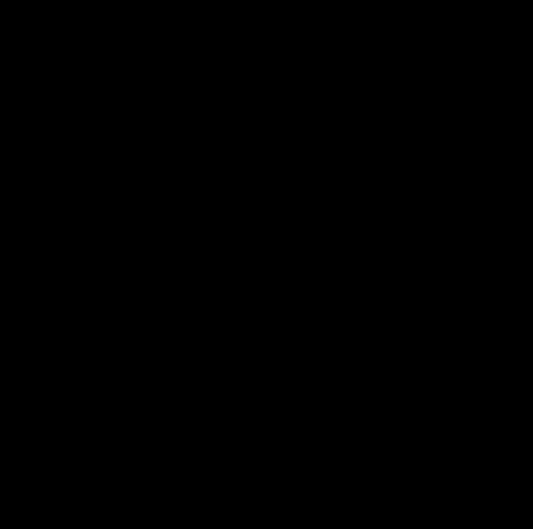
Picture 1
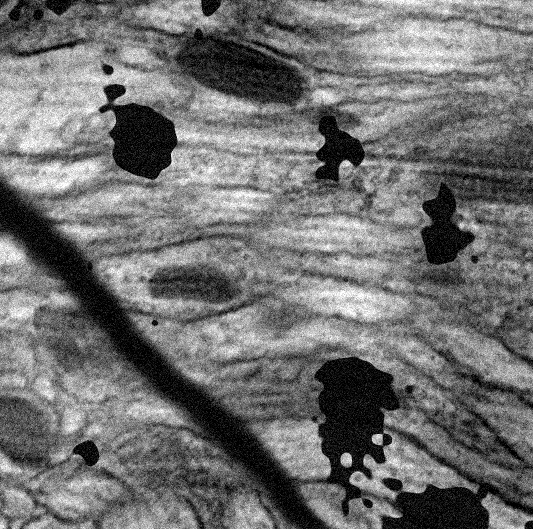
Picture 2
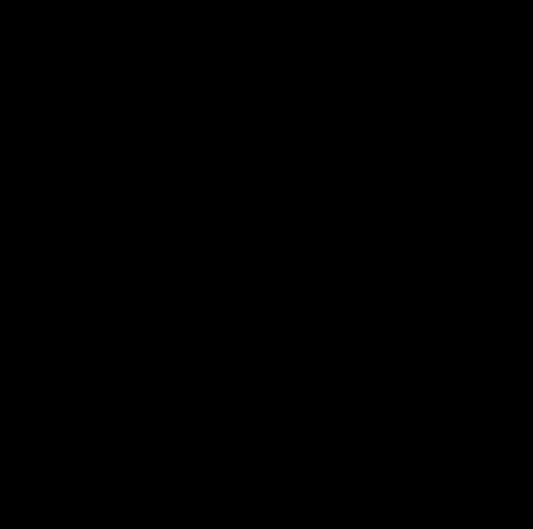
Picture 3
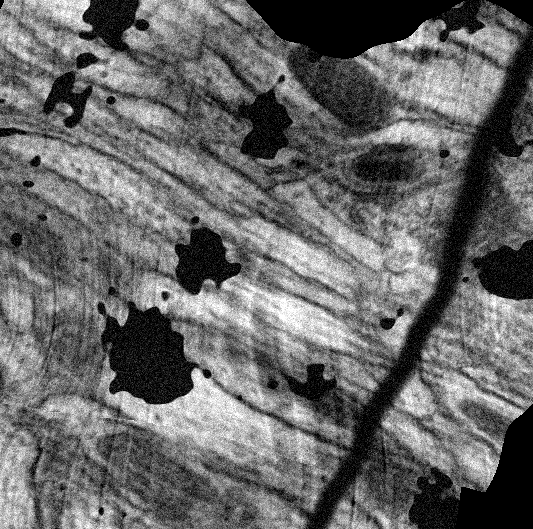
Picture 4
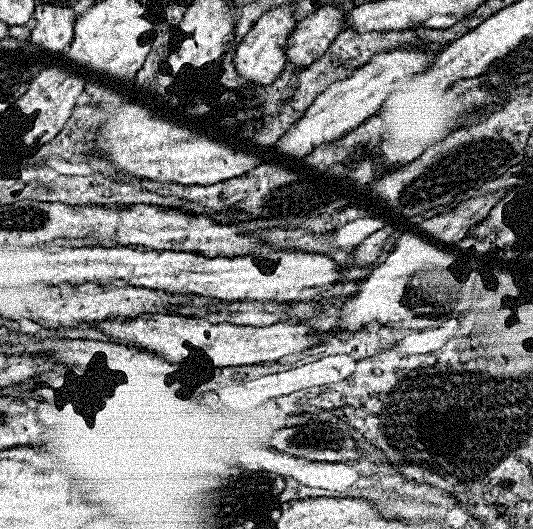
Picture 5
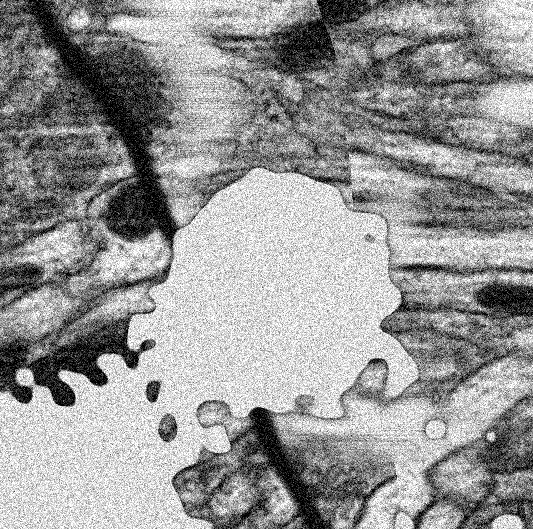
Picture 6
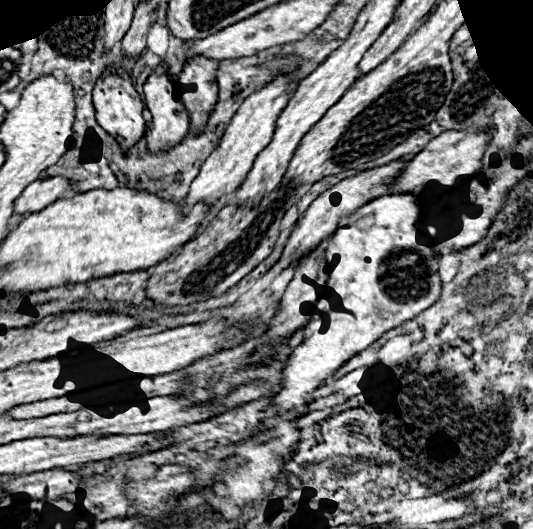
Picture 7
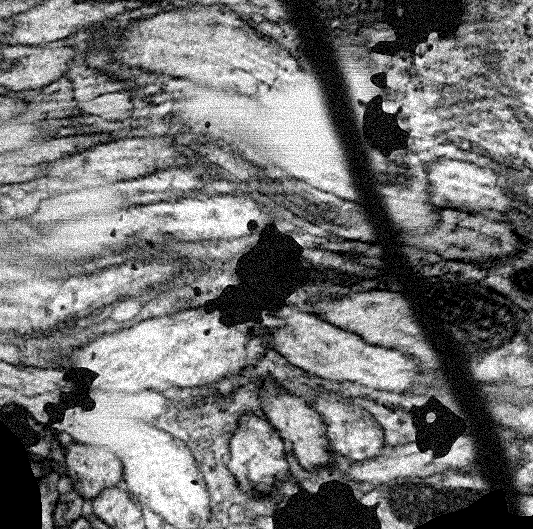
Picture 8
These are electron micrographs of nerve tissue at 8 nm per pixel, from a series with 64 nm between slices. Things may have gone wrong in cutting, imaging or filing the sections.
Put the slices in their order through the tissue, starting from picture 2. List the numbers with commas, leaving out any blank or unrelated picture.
2, 4, 5, 6, 7, 8

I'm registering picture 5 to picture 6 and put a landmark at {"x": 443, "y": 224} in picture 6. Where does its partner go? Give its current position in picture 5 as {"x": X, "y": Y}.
{"x": 83, "y": 289}

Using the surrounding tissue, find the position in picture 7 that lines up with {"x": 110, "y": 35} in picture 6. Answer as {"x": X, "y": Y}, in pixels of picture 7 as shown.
{"x": 462, "y": 494}

